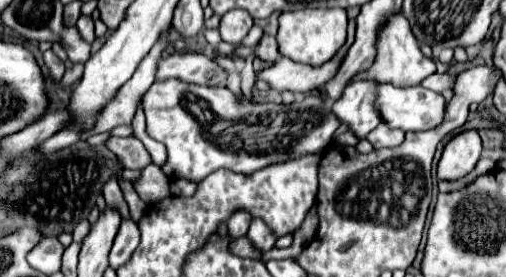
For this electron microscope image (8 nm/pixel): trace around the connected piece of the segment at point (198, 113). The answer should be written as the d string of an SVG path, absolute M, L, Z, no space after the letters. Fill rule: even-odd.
M163 79L155 81L151 89L143 95L143 111L147 117L147 133L149 137L165 143L169 161L161 167L169 179L189 179L189 181L203 181L209 173L225 167L235 173L253 173L261 167L267 167L271 163L281 163L305 153L319 153L323 151L331 139L333 133L339 127L339 119L333 115L331 105L327 101L321 101L315 95L305 97L301 103L293 105L277 105L277 103L243 103L241 107L235 103L233 93L227 87L205 87L205 85L193 85L179 79ZM217 121L229 121L225 129L219 129Z

